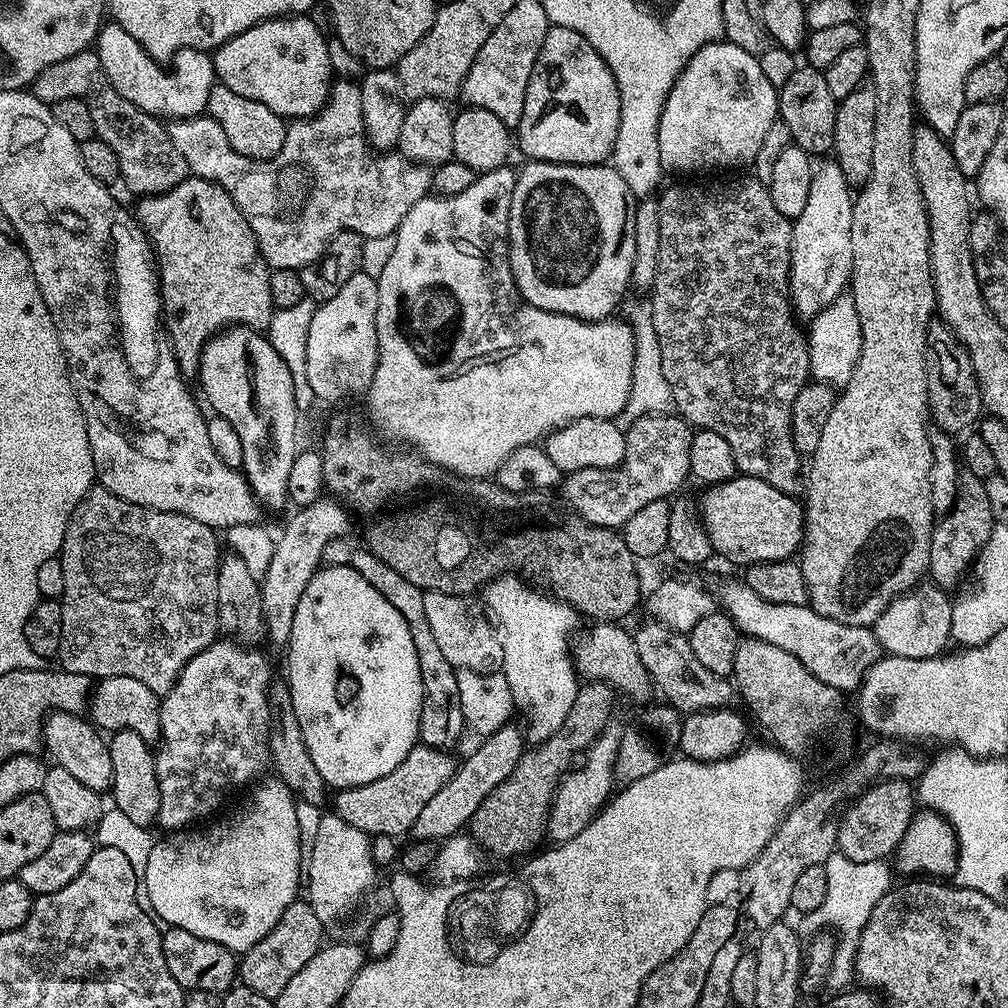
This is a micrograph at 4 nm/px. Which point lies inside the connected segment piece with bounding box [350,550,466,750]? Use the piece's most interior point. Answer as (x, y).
(441, 720)

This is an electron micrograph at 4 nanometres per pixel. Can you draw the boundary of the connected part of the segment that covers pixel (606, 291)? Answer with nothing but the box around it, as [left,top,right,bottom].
[508,162,634,320]

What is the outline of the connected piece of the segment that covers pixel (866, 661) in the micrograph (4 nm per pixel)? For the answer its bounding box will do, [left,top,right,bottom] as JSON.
[718,582,882,694]

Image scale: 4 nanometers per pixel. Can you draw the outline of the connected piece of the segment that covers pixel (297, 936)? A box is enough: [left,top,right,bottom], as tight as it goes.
[239,898,326,1001]

